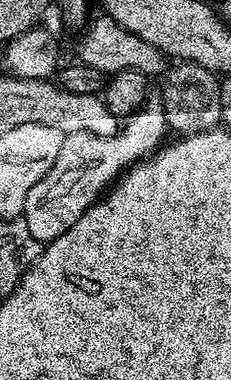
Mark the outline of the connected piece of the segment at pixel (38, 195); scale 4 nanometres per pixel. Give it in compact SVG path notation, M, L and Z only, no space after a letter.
M152 98L139 112L127 117L114 134L67 133L62 150L58 150L58 158L54 158L54 166L50 166L42 182L35 184L30 194L26 194L22 219L26 226L30 226L30 234L34 234L34 238L41 242L66 234L66 230L70 230L70 226L74 226L82 214L86 214L90 205L105 195L109 186L115 185L133 164L147 160L165 143L164 132L168 131L164 109L159 99Z

